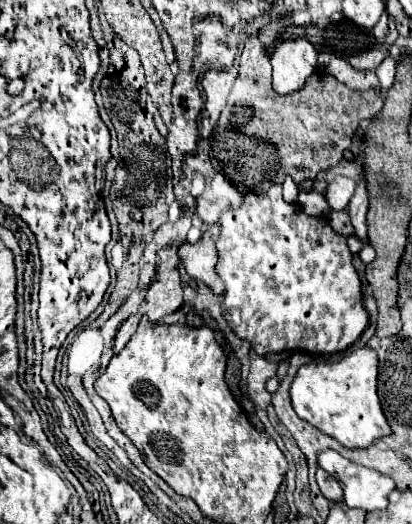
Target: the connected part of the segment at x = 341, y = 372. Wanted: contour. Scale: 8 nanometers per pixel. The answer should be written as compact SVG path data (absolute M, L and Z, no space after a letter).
M364 346L344 356L338 364L328 362L302 366L290 386L290 398L296 414L302 420L310 422L324 434L336 438L346 448L366 448L374 440L392 434L376 386L378 356L372 348Z

